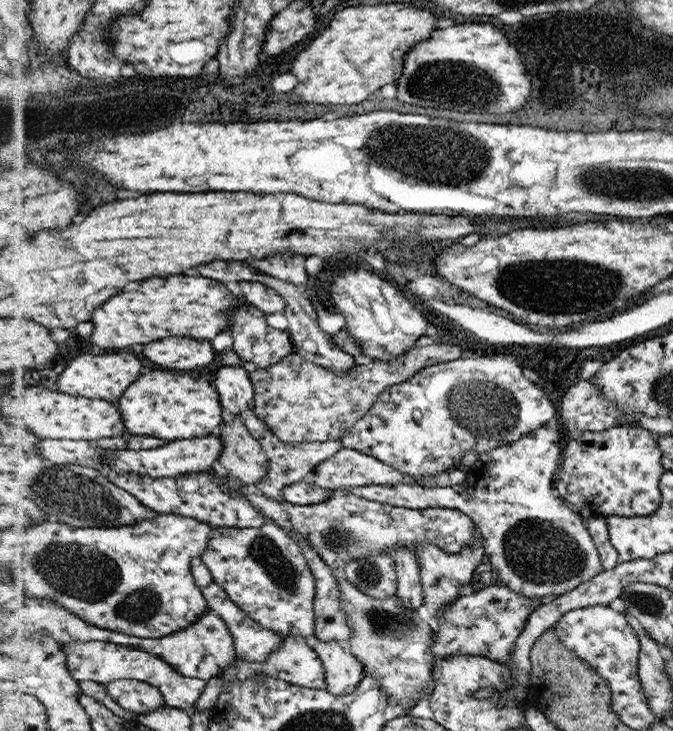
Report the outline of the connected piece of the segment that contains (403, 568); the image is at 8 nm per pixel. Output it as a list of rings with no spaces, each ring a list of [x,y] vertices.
[[[399,546],[392,557],[398,574],[398,590],[395,595],[407,608],[417,611],[424,601],[424,587],[416,563],[417,553],[407,546]]]

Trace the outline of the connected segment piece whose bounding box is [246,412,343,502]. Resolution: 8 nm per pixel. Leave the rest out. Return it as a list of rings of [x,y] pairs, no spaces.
[[[253,412],[246,416],[246,424],[251,434],[257,440],[260,440],[262,448],[269,457],[269,472],[265,474],[265,477],[260,482],[257,482],[255,489],[260,491],[262,495],[266,495],[268,498],[277,500],[278,502],[285,501],[281,493],[282,489],[295,482],[309,479],[316,465],[328,460],[328,458],[335,455],[343,447],[336,440],[325,441],[321,446],[318,443],[312,444],[308,442],[290,445],[290,443],[286,443],[274,436],[271,428],[268,428],[265,422]]]

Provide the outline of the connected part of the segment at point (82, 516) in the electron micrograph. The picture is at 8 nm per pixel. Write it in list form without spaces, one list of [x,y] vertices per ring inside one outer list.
[[[50,464],[44,469],[43,474],[19,483],[17,488],[24,493],[32,493],[39,497],[45,503],[49,520],[53,523],[106,528],[136,524],[159,515],[157,510],[146,506],[131,492],[108,480],[100,469],[80,465]]]

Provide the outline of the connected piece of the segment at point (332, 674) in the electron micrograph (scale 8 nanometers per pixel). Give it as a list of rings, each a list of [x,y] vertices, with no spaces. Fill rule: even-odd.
[[[318,641],[313,650],[325,664],[326,691],[336,698],[353,694],[365,676],[360,660],[348,652],[345,644],[336,641]]]

